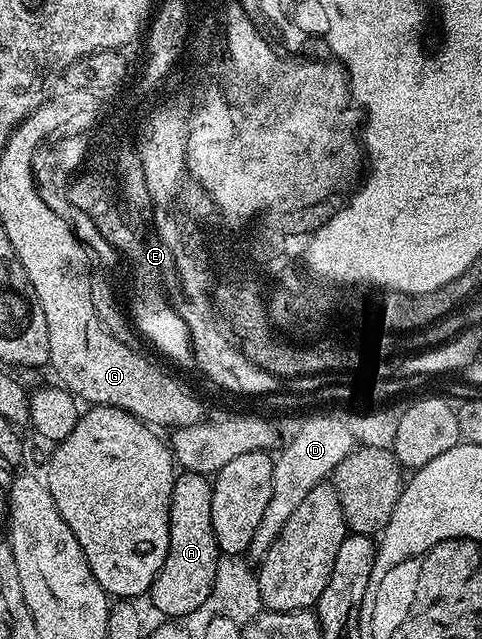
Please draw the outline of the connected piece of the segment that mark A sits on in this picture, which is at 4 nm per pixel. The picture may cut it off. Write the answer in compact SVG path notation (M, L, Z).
M180 472L173 483L173 495L171 496L171 514L169 515L169 551L165 555L165 563L161 567L161 571L157 575L157 579L151 584L149 590L149 598L155 604L155 609L159 613L164 613L167 619L186 619L193 611L197 611L197 607L201 607L201 603L205 603L205 599L209 599L209 595L215 586L215 576L217 575L217 567L220 559L219 544L213 535L213 515L211 514L211 481L202 473Z

